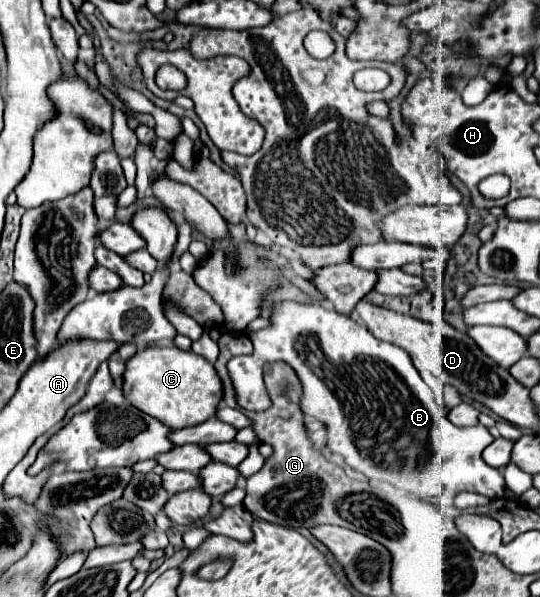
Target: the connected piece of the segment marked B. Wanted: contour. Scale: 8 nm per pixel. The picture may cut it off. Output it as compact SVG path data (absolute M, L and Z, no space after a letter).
M275 304L271 326L253 332L251 342L255 346L255 360L259 364L285 360L299 376L305 398L301 410L305 416L313 416L327 426L329 450L347 458L345 462L357 472L369 476L369 480L385 480L397 488L403 488L417 498L431 498L439 494L455 496L459 492L477 492L487 498L503 498L503 472L483 462L483 450L495 440L481 424L471 428L457 428L449 422L449 410L435 402L433 390L423 382L409 354L389 342L377 340L365 326L357 324L349 316L343 316L321 304Z

